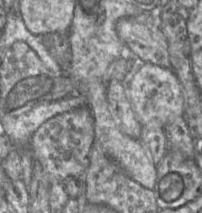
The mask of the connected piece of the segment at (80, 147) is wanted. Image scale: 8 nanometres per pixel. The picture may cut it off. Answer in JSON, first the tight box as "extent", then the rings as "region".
{"extent":[29,106,95,183],"region":[[[88,106],[58,114],[43,123],[32,135],[29,148],[47,175],[49,183],[64,182],[68,177],[84,175],[95,141],[94,117]]]}

